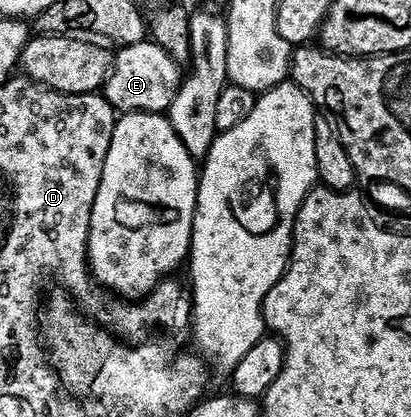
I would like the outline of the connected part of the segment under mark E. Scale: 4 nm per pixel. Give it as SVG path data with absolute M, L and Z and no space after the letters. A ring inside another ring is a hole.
M150 38L142 42L125 44L115 53L112 70L104 82L102 94L112 103L112 107L121 113L167 113L170 102L174 102L174 94L180 88L182 79L180 68L178 61Z

